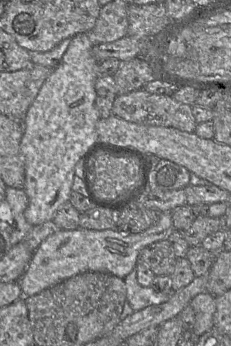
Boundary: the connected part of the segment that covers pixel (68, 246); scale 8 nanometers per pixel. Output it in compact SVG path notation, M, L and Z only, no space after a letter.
M164 212L156 223L135 234L123 233L117 228L60 230L41 243L19 279L23 297L36 295L72 276L89 271L109 273L125 279L136 267L139 252L152 243L167 239L173 230L171 212Z

